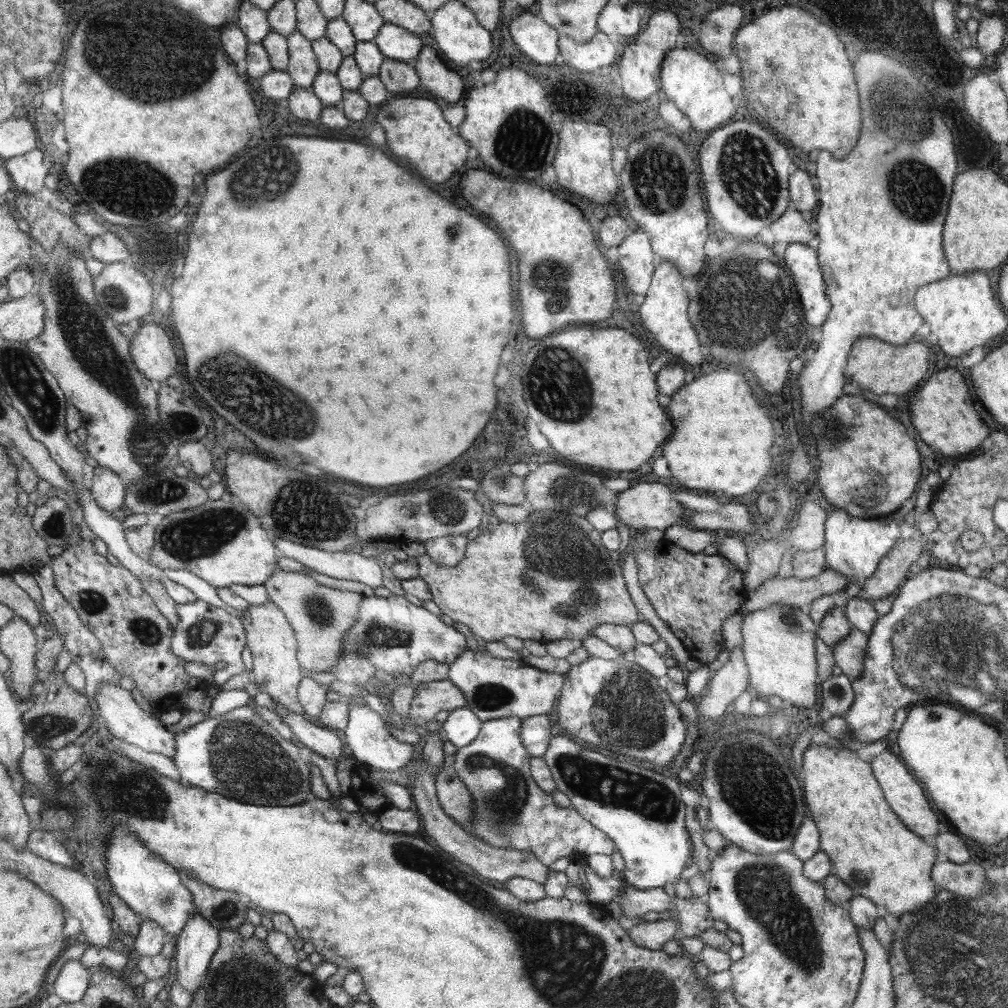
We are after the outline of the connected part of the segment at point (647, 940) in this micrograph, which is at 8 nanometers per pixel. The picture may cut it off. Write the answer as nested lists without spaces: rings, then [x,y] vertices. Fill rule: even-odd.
[[[673,919],[644,922],[628,929],[628,932],[634,944],[654,951],[662,949],[668,940],[679,938],[679,927]]]

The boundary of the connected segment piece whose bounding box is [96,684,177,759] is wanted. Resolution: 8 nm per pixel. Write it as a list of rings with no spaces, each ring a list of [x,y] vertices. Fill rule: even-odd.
[[[104,684],[98,692],[98,707],[101,712],[101,720],[110,729],[111,734],[115,738],[140,746],[146,752],[154,752],[154,754],[164,754],[168,758],[174,758],[176,754],[177,740],[174,740],[174,734],[168,732],[156,718],[148,716],[144,710],[140,710],[140,706],[130,698],[130,691],[122,686],[114,686],[114,684]]]

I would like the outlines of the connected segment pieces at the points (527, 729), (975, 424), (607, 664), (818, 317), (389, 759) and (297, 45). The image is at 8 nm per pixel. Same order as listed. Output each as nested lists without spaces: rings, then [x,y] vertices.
[[[547,715],[532,716],[521,722],[522,744],[530,755],[538,758],[544,756],[552,736],[552,726]]]
[[[948,368],[936,376],[932,376],[920,392],[910,398],[912,404],[912,422],[920,434],[920,438],[930,446],[940,450],[944,456],[954,454],[968,454],[970,450],[978,448],[984,438],[988,438],[990,430],[980,418],[974,408],[974,400],[970,396],[970,388],[966,386],[964,378],[954,370]]]
[[[623,656],[615,660],[589,657],[585,662],[569,668],[558,701],[558,724],[562,732],[588,742],[592,747],[598,746],[600,750],[624,754],[632,759],[648,760],[658,766],[672,762],[686,740],[686,728],[680,718],[680,710],[656,684],[656,676],[646,672],[635,661],[628,662]]]
[[[790,244],[784,254],[786,266],[794,272],[794,284],[802,292],[802,310],[812,326],[822,326],[830,312],[830,300],[826,296],[826,284],[818,266],[816,250],[804,244]]]
[[[348,703],[348,711],[347,728],[341,733],[341,736],[358,764],[372,766],[372,768],[382,770],[382,772],[394,772],[394,770],[400,770],[402,766],[411,762],[414,756],[414,746],[408,743],[403,744],[395,739],[381,717],[370,706],[366,703],[362,706]]]
[[[297,30],[287,36],[289,63],[287,72],[293,84],[300,88],[311,88],[321,72],[317,54],[308,37]]]

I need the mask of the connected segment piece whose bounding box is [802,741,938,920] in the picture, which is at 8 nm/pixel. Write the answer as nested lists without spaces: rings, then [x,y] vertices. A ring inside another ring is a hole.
[[[833,741],[828,745],[812,745],[803,756],[804,788],[806,806],[820,830],[820,850],[832,860],[832,874],[852,888],[855,896],[866,896],[874,904],[884,906],[888,914],[897,920],[902,914],[916,912],[937,896],[937,885],[930,878],[930,870],[936,864],[936,847],[924,844],[920,836],[910,832],[900,818],[890,810],[884,800],[882,788],[878,786],[870,763],[862,760],[856,752]]]

